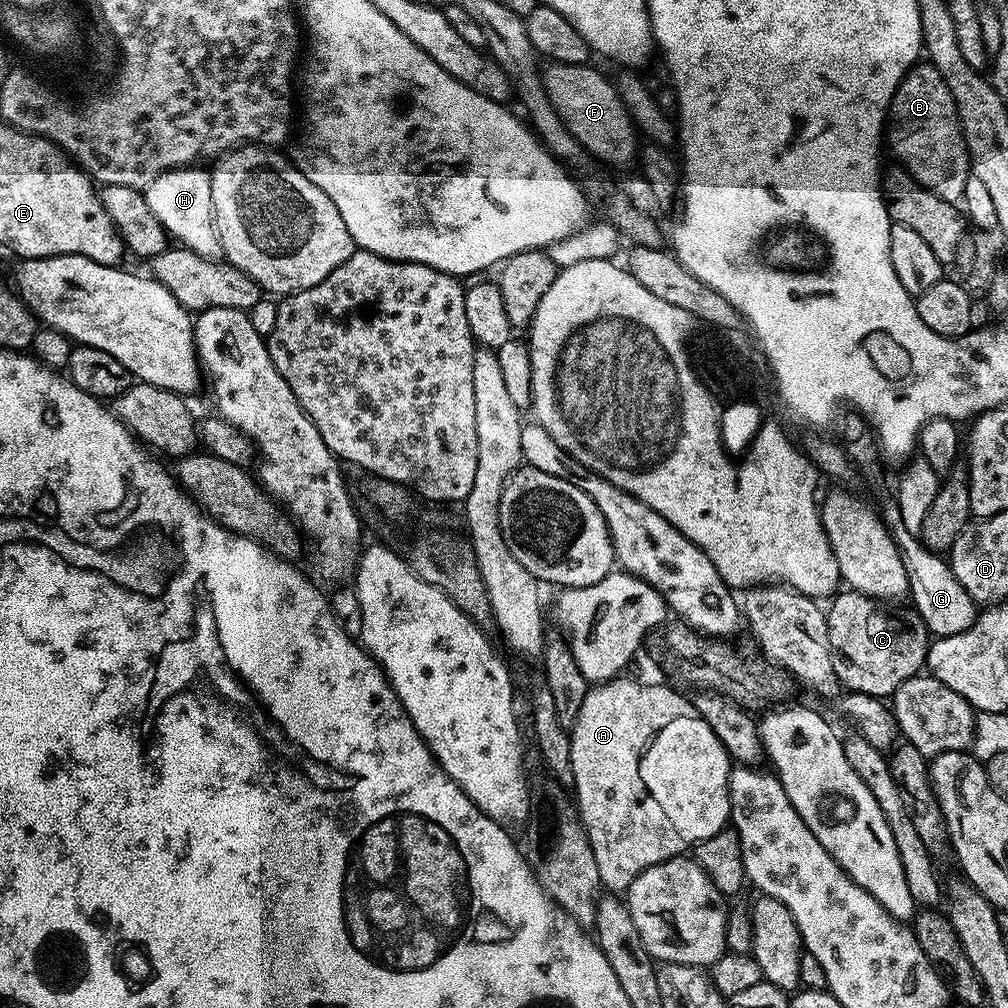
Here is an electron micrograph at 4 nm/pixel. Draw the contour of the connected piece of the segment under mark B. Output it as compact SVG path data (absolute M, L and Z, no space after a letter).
M930 62L913 64L900 85L896 87L894 98L888 107L886 117L886 144L892 147L905 172L909 172L926 190L938 194L946 202L956 204L964 196L970 184L970 161L968 147L964 141L964 131L960 129L960 116L956 112L956 103L950 94L950 86L946 86L946 78L938 74L938 70Z

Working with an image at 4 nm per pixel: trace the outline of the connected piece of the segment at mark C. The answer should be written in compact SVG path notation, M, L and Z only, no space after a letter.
M852 592L852 604L836 604L830 608L828 616L828 633L832 647L832 661L837 681L850 692L865 692L877 698L891 697L892 693L912 676L917 675L925 667L930 633L915 610L908 612L887 612L885 605L879 600L871 600L860 592Z

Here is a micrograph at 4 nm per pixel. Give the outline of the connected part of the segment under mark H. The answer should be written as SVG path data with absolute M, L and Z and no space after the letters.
M200 166L171 168L158 174L154 182L142 189L150 214L177 245L189 248L200 256L215 257L220 252L220 240L216 237L216 226L212 223L211 175Z

